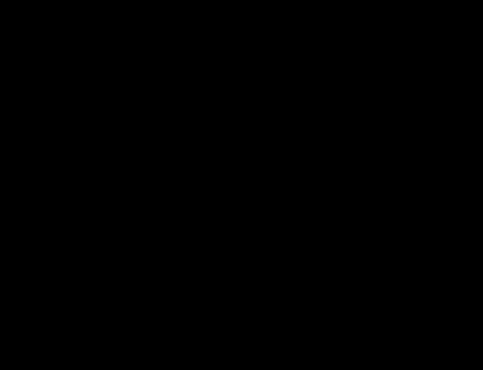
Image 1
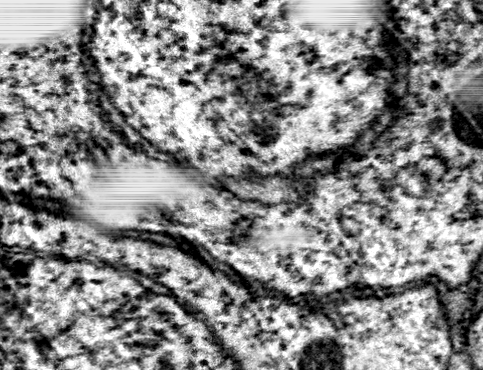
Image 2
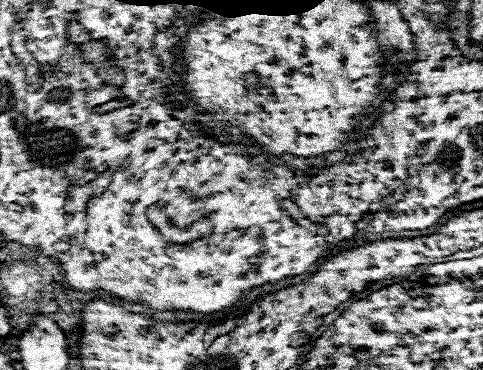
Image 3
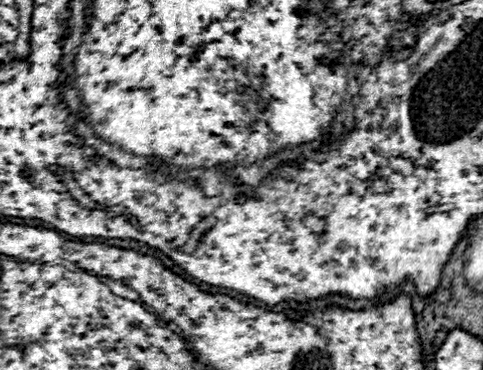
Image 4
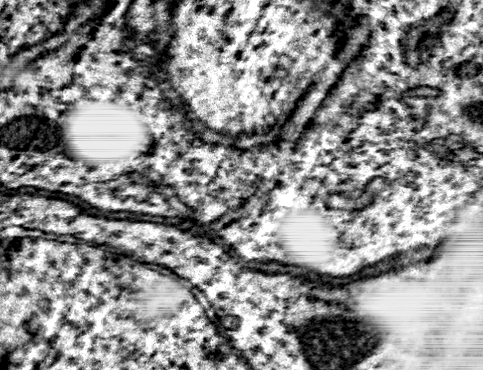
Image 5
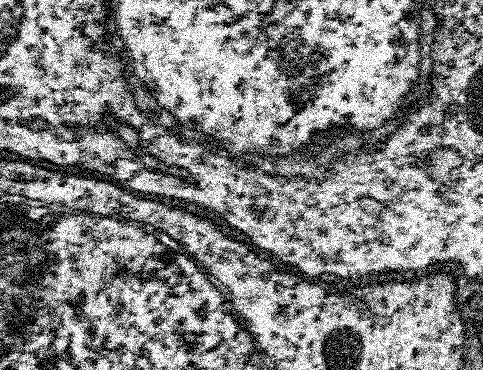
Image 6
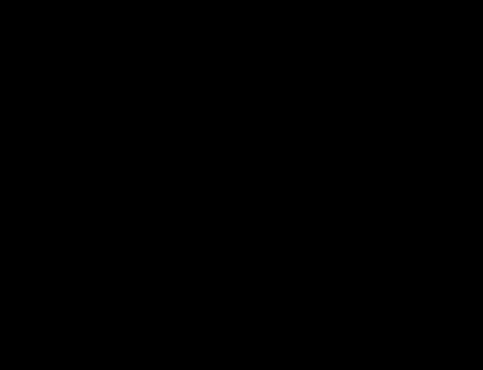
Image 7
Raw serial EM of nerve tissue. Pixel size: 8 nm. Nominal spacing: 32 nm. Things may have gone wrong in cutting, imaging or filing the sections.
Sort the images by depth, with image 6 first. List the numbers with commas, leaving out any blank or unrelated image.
6, 2, 4, 3, 5

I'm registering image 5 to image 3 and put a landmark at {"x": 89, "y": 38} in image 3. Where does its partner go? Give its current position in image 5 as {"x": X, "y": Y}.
{"x": 434, "y": 21}

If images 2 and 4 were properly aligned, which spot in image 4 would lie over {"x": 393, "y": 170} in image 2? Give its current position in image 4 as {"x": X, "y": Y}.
{"x": 364, "y": 170}

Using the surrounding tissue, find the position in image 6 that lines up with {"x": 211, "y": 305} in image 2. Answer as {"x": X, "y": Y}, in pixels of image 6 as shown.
{"x": 230, "y": 272}

